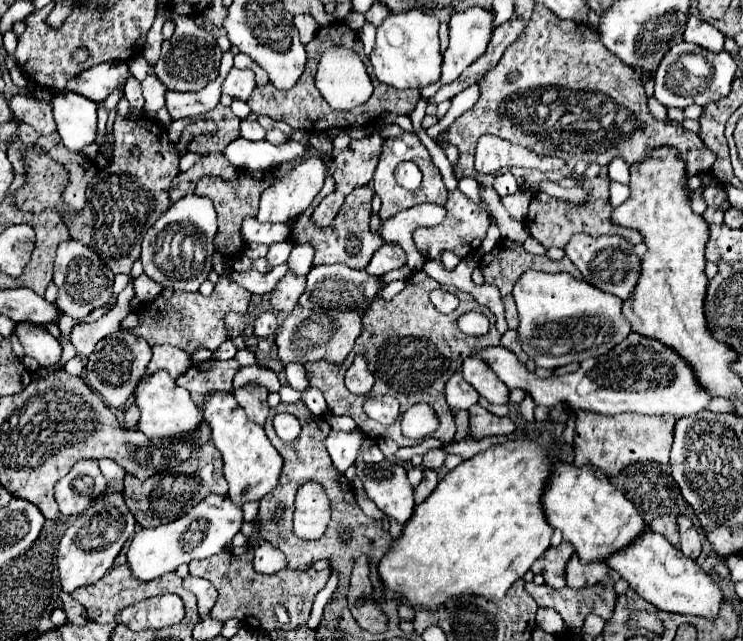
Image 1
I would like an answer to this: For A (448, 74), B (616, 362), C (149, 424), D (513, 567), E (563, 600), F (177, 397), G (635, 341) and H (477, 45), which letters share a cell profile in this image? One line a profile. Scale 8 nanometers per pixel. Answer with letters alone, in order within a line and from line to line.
A H
B G
C F
D
E

